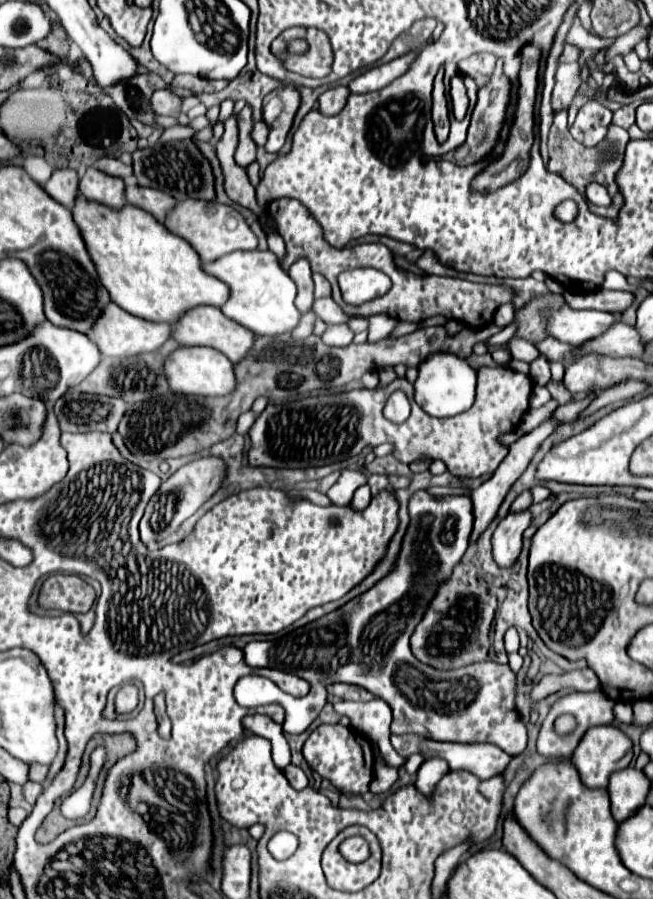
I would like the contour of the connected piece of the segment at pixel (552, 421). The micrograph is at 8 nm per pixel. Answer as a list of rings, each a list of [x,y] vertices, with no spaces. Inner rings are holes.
[[[551,415],[547,421],[543,421],[539,427],[535,427],[531,433],[527,433],[527,435],[523,435],[521,439],[517,439],[515,443],[511,443],[511,447],[509,447],[509,455],[501,461],[501,465],[499,465],[497,471],[491,475],[491,479],[487,479],[483,485],[479,485],[477,489],[471,491],[473,515],[475,515],[475,527],[473,527],[473,533],[471,533],[471,541],[479,539],[479,535],[483,535],[483,531],[491,525],[491,521],[495,519],[497,509],[499,509],[499,505],[503,503],[505,495],[509,493],[511,485],[521,477],[521,473],[523,473],[523,471],[527,469],[527,465],[531,463],[533,455],[539,451],[541,443],[543,443],[543,441],[545,441],[545,439],[547,439],[547,437],[549,437],[557,427],[559,427],[559,421]]]

